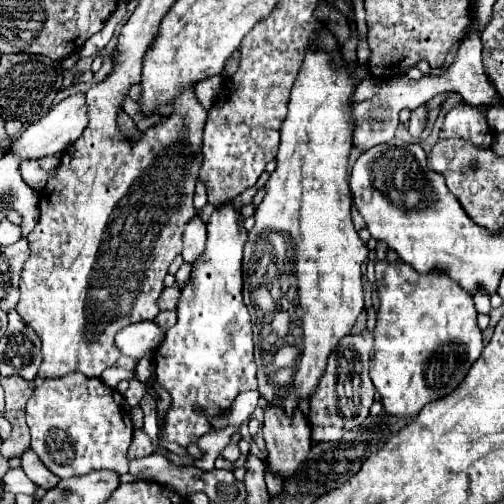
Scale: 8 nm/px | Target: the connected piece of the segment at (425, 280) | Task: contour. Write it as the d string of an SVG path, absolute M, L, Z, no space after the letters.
M379 260L375 262L375 274L381 306L377 310L377 326L373 330L375 346L371 356L371 380L379 390L387 412L397 416L417 416L425 404L453 392L469 372L471 364L479 358L483 340L477 326L477 310L471 294L453 284L453 280L443 272L419 274L403 260Z

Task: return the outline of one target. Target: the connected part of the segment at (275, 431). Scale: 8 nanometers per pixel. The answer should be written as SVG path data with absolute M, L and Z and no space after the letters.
M267 404L265 406L265 418L263 418L263 438L267 444L267 464L271 466L271 470L279 476L291 476L297 466L307 458L309 450L311 450L311 426L307 422L307 418L303 416L303 412L299 408L293 410L291 416L287 416L285 408L279 404Z

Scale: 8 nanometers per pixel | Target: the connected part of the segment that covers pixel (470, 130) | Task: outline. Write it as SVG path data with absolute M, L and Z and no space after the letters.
M469 104L457 106L445 116L439 138L465 138L483 148L489 148L493 142L485 112Z

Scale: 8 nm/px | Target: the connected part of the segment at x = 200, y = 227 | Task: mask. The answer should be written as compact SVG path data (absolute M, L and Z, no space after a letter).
M195 216L187 226L185 226L185 234L183 234L183 260L193 264L201 254L203 254L203 248L205 248L205 224L201 222L199 216Z

